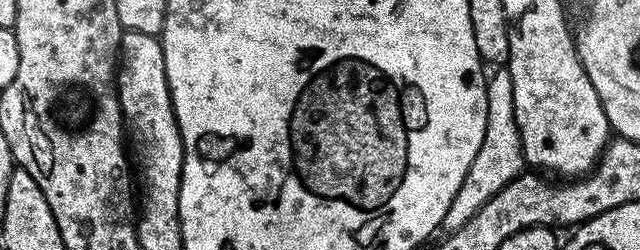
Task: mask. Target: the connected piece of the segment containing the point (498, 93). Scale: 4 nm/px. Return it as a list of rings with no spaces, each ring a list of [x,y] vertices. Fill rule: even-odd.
[[[496,69],[487,76],[486,82],[486,133],[482,133],[482,145],[474,161],[470,161],[470,169],[466,169],[466,178],[462,181],[462,189],[454,193],[454,201],[450,201],[450,209],[446,209],[446,217],[442,217],[441,228],[445,232],[457,231],[506,186],[525,170],[524,150],[518,133],[518,125],[514,121],[514,81],[510,81],[507,69]]]

